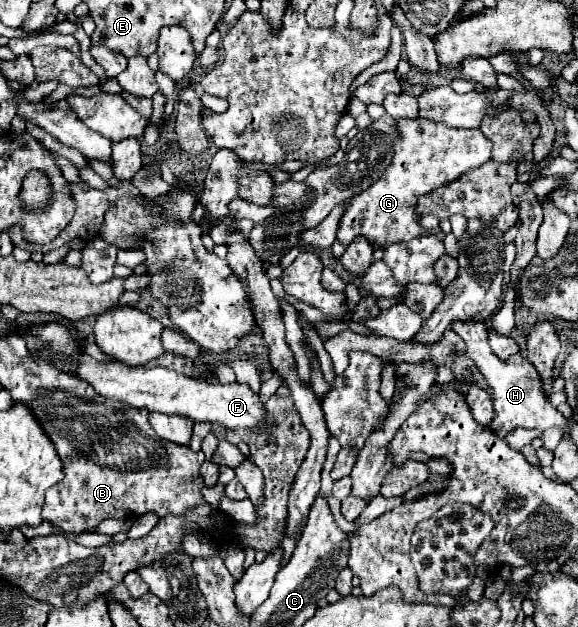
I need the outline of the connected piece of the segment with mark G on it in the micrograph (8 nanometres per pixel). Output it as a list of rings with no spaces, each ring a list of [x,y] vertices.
[[[397,120],[397,126],[401,138],[395,142],[393,162],[375,184],[351,198],[347,212],[343,212],[337,232],[343,246],[357,236],[367,238],[375,246],[385,246],[393,242],[407,242],[423,234],[425,230],[419,226],[419,216],[415,214],[419,196],[433,192],[435,188],[457,180],[471,168],[479,168],[491,160],[493,144],[479,128],[455,130],[427,120]]]

